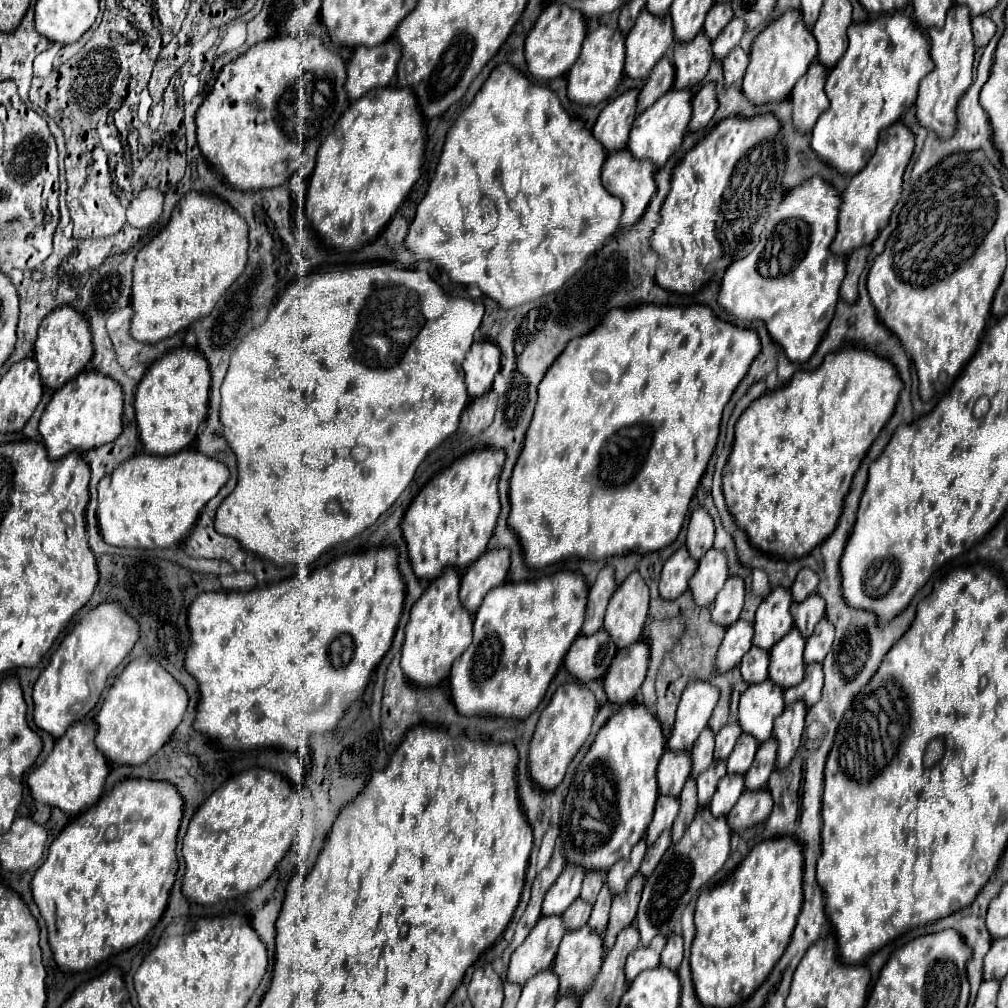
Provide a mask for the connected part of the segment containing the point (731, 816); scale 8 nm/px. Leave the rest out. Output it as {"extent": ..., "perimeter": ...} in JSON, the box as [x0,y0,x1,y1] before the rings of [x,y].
{"extent":[727,788,773,832],"perimeter":[[[761,788],[755,792],[743,790],[737,804],[727,814],[727,822],[731,830],[737,832],[737,830],[743,830],[743,828],[749,828],[767,820],[771,814],[771,808],[773,808],[773,798],[767,788]]]}

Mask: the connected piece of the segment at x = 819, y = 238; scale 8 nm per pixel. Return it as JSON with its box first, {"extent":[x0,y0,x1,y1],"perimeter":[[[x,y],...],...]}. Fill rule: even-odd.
{"extent":[719,176,845,362],"perimeter":[[[815,176],[805,184],[787,192],[781,200],[773,224],[765,224],[759,244],[751,254],[741,260],[735,260],[723,274],[719,304],[733,316],[741,320],[763,320],[775,342],[779,342],[793,362],[807,362],[815,348],[819,346],[839,300],[839,286],[845,276],[845,258],[831,252],[831,242],[837,234],[837,216],[839,216],[841,196],[839,192]]]}

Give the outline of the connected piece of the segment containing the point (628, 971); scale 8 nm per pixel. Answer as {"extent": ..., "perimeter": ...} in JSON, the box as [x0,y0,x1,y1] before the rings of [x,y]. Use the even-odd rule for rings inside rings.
{"extent":[625,936,665,982],"perimeter":[[[657,936],[653,938],[653,942],[645,948],[637,948],[633,954],[629,954],[627,964],[625,964],[625,976],[631,982],[639,972],[647,970],[647,968],[657,968],[659,966],[659,956],[661,950],[665,946],[665,936]]]}

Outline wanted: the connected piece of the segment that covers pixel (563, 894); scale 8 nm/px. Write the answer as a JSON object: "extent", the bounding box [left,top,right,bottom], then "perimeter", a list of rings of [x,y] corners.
{"extent":[543,866,583,916],"perimeter":[[[567,866],[561,872],[561,878],[557,878],[557,882],[549,888],[545,900],[543,900],[543,914],[551,916],[551,914],[563,914],[565,908],[569,908],[569,904],[579,898],[579,890],[581,890],[581,882],[583,882],[583,870],[577,866]]]}

